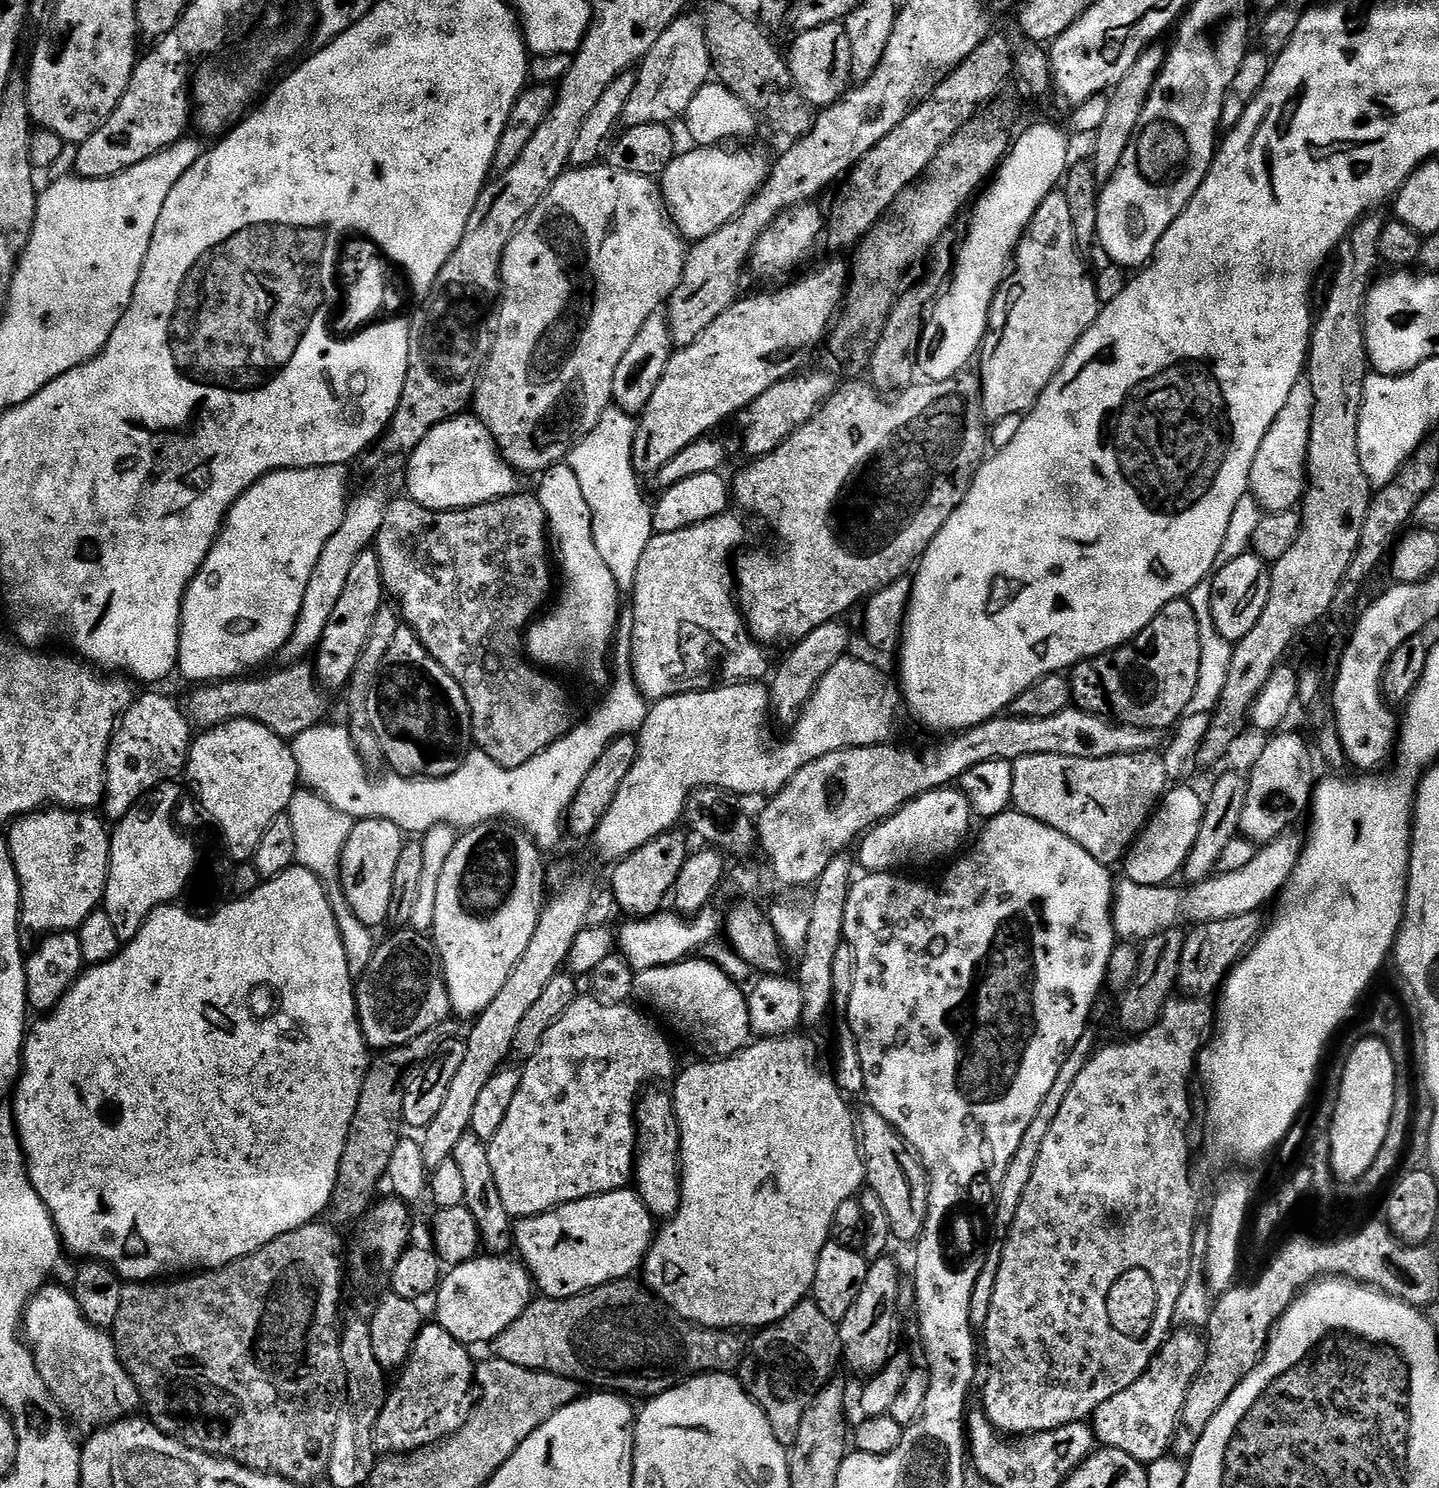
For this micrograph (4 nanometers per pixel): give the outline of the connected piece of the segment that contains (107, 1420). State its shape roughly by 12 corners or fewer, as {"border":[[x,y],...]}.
{"border":[[49,1282],[22,1336],[69,1421],[95,1430],[142,1401],[115,1340]]}

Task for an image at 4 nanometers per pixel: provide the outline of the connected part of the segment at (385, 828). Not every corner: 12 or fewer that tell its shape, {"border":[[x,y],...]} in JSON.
{"border":[[358,820],[340,858],[350,910],[388,924],[405,833]]}

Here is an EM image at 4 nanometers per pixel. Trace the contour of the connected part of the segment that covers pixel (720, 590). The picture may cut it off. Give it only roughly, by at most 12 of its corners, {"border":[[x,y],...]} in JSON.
{"border":[[736,516],[657,531],[630,671],[649,702],[769,675],[734,599]]}

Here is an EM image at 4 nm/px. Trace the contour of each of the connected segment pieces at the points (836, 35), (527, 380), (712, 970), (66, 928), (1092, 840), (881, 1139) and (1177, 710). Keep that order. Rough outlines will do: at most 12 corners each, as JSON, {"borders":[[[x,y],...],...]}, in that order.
{"borders":[[[840,22],[800,32],[786,52],[801,96],[821,110],[850,87]],[[573,167],[500,263],[470,403],[517,473],[598,426],[683,272],[657,181]],[[696,959],[636,972],[633,997],[717,1057],[750,1040],[745,989]],[[92,810],[13,820],[20,922],[76,932],[101,907],[112,838]],[[1156,750],[1012,761],[1015,811],[1105,866],[1170,784]],[[871,1106],[858,1112],[866,1187],[893,1241],[920,1239],[928,1172]],[[1171,600],[1131,644],[1071,669],[1071,703],[1165,730],[1198,686],[1200,635]]]}

